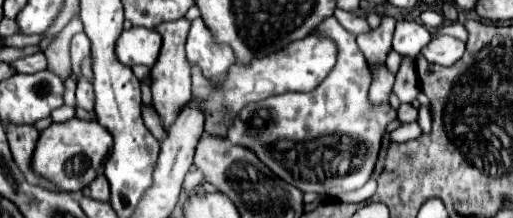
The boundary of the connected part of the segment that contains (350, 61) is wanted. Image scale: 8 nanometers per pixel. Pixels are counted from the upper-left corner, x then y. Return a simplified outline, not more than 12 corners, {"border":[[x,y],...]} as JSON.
{"border":[[335,17],[337,63],[307,93],[245,107],[229,141],[303,193],[375,169],[389,103]]}

